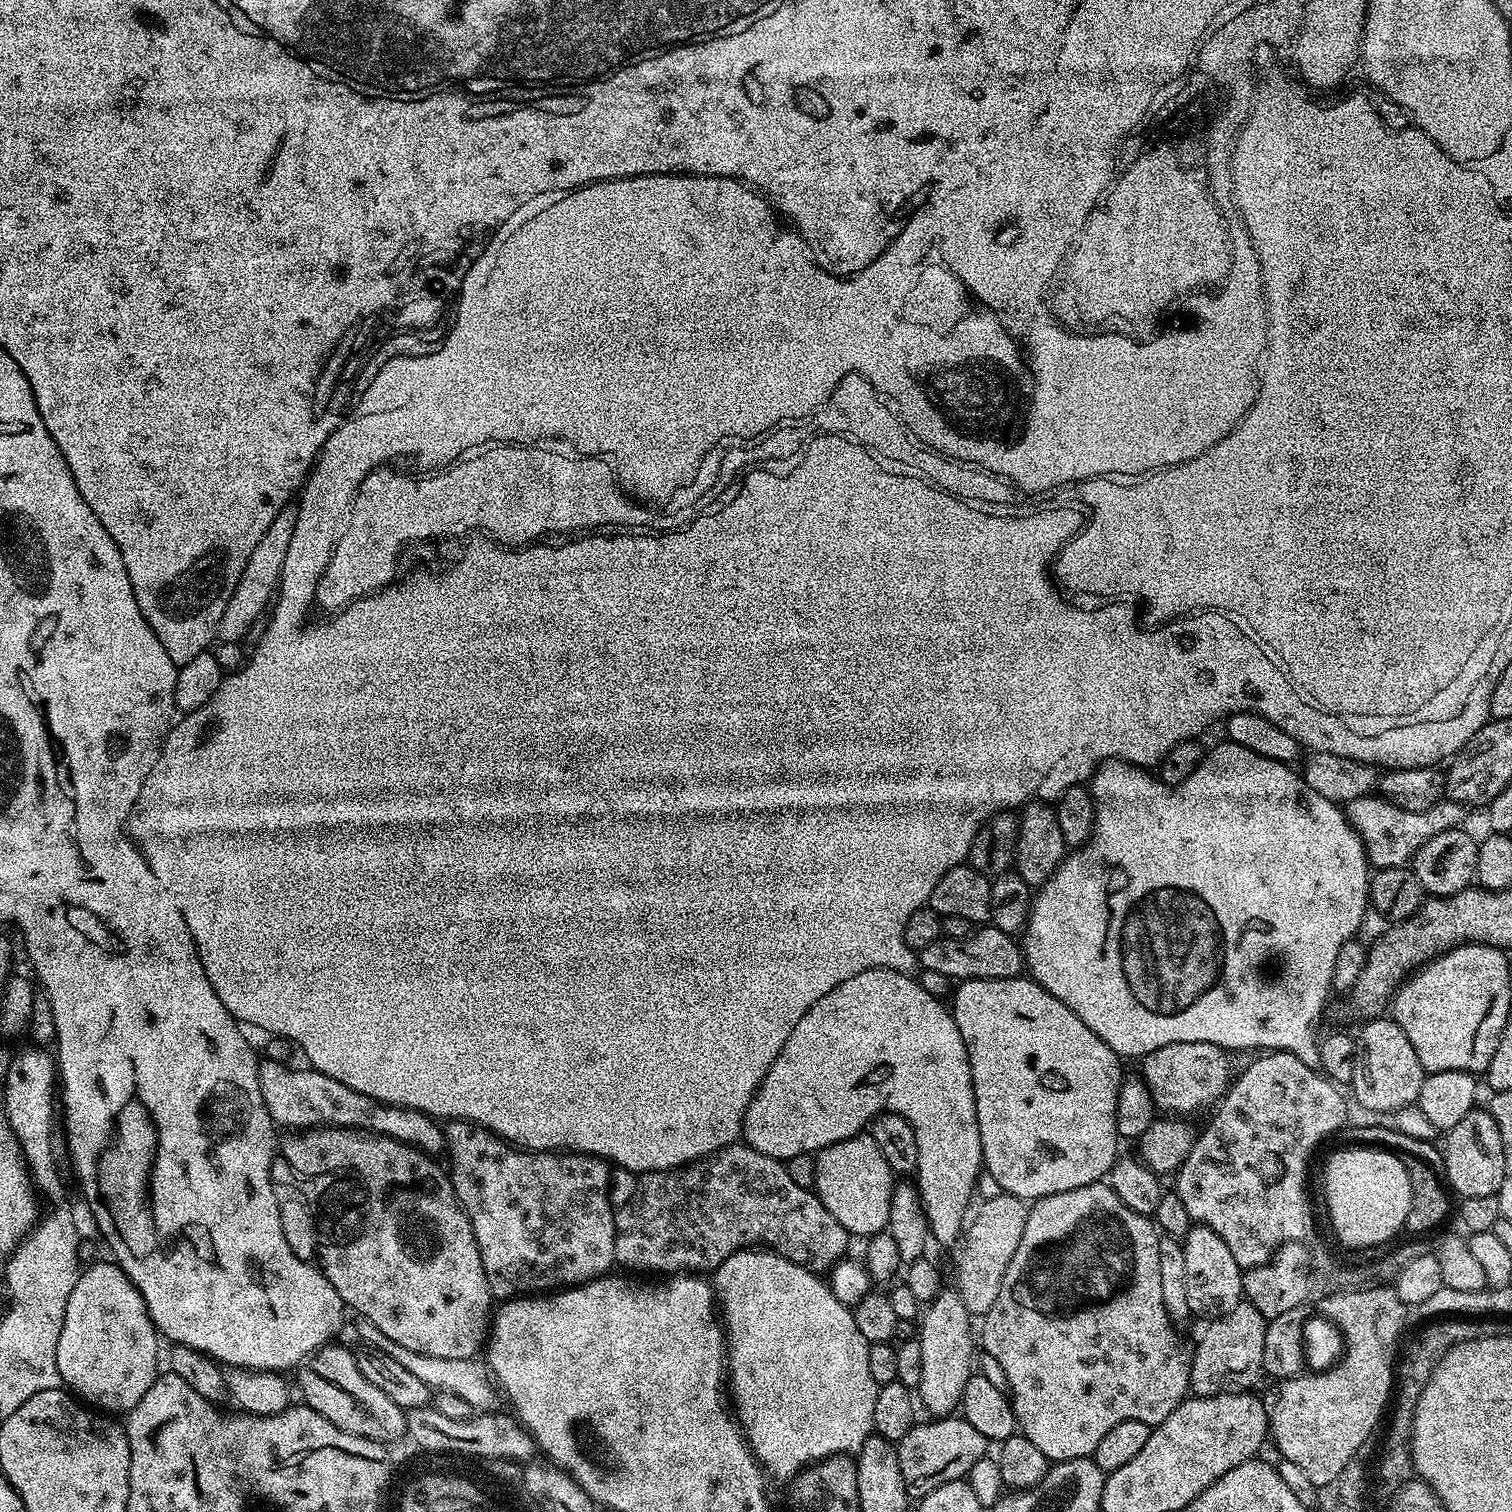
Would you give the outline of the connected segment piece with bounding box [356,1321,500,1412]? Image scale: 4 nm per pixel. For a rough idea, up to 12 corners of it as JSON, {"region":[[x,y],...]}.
{"region":[[372,1323],[356,1332],[433,1391],[492,1412],[499,1391],[475,1357],[435,1358],[390,1341]]}

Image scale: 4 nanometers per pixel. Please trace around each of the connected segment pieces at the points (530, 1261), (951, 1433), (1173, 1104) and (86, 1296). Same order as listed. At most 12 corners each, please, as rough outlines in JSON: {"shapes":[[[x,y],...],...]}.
{"shapes":[[[443,1132],[497,1301],[613,1271],[608,1161]],[[956,1414],[896,1444],[909,1497],[965,1479],[990,1441]],[[1170,1042],[1143,1057],[1161,1113],[1192,1118],[1230,1087],[1225,1049]],[[119,1264],[81,1271],[58,1374],[85,1405],[127,1414],[161,1337]]]}

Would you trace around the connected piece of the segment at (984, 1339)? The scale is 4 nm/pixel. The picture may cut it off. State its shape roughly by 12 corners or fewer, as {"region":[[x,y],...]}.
{"region":[[1107,1182],[1029,1207],[978,1328],[1049,1462],[1155,1426],[1192,1361],[1161,1233]]}

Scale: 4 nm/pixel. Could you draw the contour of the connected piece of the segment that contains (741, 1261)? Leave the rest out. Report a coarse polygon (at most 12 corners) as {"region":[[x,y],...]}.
{"region":[[771,1250],[711,1273],[726,1388],[788,1482],[859,1452],[880,1385],[852,1308]]}

